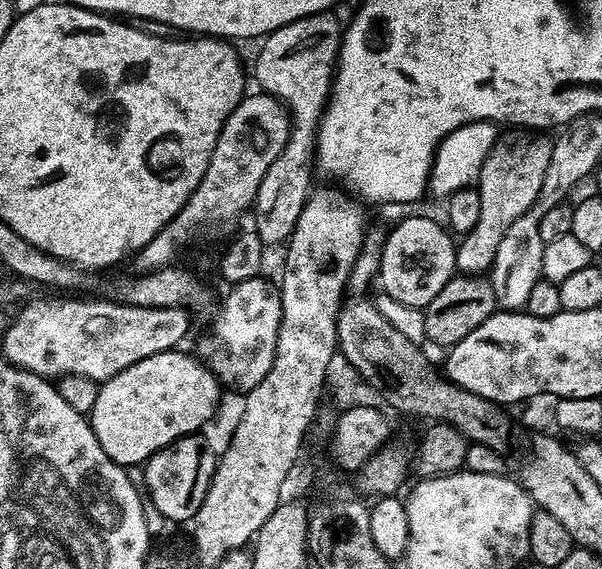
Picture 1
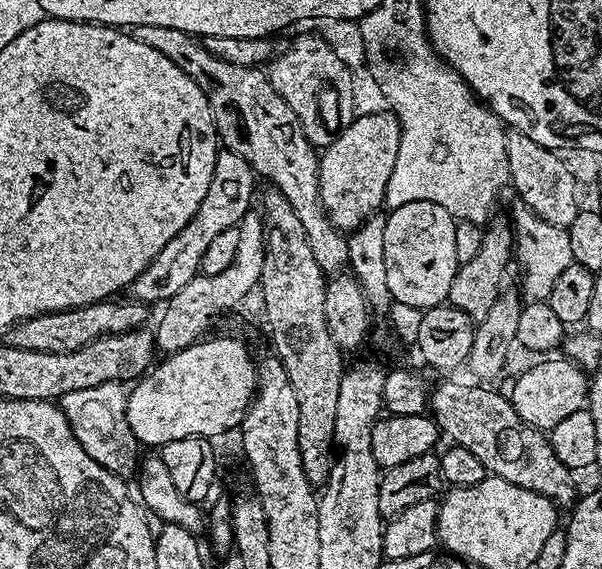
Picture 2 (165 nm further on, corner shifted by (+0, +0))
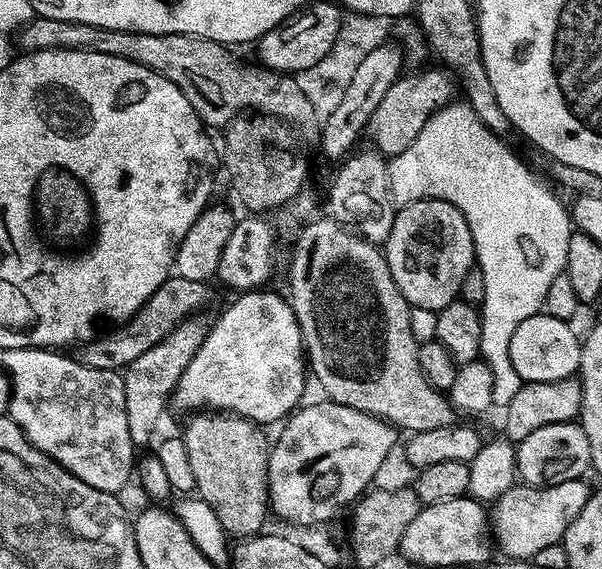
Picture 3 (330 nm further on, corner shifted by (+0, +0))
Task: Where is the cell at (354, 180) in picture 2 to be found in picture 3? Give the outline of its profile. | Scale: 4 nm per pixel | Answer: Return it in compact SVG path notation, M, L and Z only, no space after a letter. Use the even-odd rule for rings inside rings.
M440 66L435 67L428 68L425 72L412 72L409 76L408 73L401 75L400 79L394 82L394 86L386 90L366 129L367 135L372 135L372 140L376 143L372 143L375 151L388 158L402 154L402 150L406 150L406 146L410 146L410 142L418 138L422 126L426 126L431 116L440 108L453 103L455 96L452 95L455 92L457 95L458 92L457 81L451 71Z

